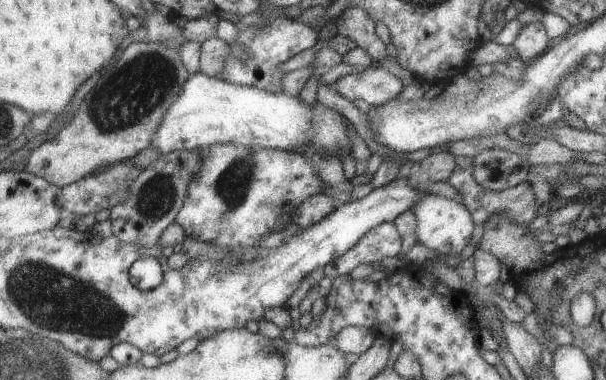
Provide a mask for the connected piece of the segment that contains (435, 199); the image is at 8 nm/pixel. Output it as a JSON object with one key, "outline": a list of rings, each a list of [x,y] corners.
{"outline":[[[425,192],[412,210],[417,221],[417,239],[428,249],[439,251],[443,255],[457,255],[461,253],[465,245],[470,243],[475,222],[469,209],[461,203],[438,194]]]}

